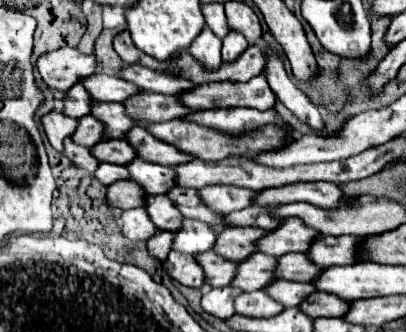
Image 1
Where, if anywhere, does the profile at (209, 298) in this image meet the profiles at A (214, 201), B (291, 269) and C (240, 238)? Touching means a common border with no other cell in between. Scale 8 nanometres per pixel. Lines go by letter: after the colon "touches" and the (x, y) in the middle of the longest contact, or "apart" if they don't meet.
A: apart
B: apart
C: apart

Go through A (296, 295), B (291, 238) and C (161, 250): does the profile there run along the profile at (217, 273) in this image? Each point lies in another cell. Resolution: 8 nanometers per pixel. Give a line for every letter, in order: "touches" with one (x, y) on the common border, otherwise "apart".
A: apart
B: apart
C: apart

